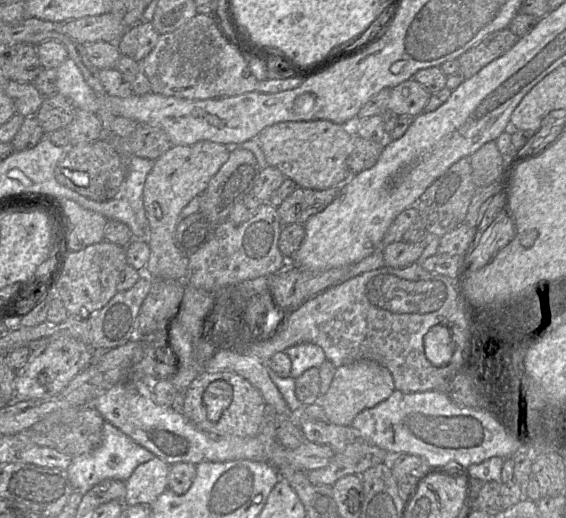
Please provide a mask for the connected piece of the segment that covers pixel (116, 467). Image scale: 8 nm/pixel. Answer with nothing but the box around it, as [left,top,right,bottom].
[66,422,155,495]

